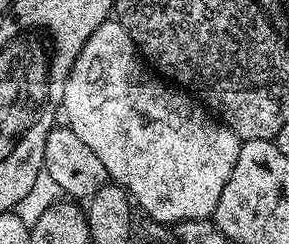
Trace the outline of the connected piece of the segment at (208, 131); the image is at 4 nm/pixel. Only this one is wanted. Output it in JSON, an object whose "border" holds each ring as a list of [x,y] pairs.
{"border":[[[109,19],[104,21],[102,27],[98,27],[98,31],[94,31],[94,35],[90,35],[90,39],[86,39],[86,47],[82,47],[82,51],[78,55],[78,59],[74,63],[74,67],[70,71],[70,75],[66,79],[66,91],[64,92],[64,103],[62,106],[63,116],[68,116],[66,121],[67,128],[74,131],[74,135],[78,135],[78,139],[82,139],[82,143],[86,143],[86,147],[90,147],[90,151],[94,151],[94,155],[98,155],[98,159],[102,159],[102,167],[106,167],[109,178],[115,184],[121,185],[128,190],[129,198],[137,206],[144,208],[144,213],[148,217],[153,217],[156,221],[168,227],[175,226],[178,221],[186,221],[188,219],[208,219],[216,212],[216,204],[222,195],[222,187],[226,187],[226,183],[230,179],[230,175],[234,171],[234,163],[238,163],[238,151],[241,147],[240,138],[234,135],[234,131],[230,131],[230,127],[221,123],[205,106],[196,100],[195,96],[189,95],[187,92],[181,91],[176,87],[169,87],[149,66],[140,55],[134,39],[130,39],[130,35],[126,31],[126,27],[122,27],[119,19]]]}

